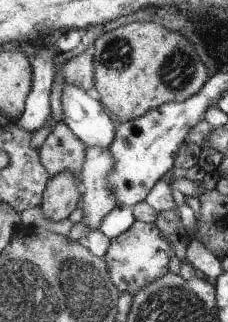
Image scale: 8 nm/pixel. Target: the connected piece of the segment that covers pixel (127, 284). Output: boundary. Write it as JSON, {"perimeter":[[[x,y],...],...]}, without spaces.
{"perimeter":[[[134,221],[134,224],[120,236],[110,239],[110,248],[104,256],[107,262],[108,274],[120,292],[136,294],[144,286],[168,274],[170,256],[174,257],[174,246],[170,248],[166,240],[162,240],[155,223]]]}

